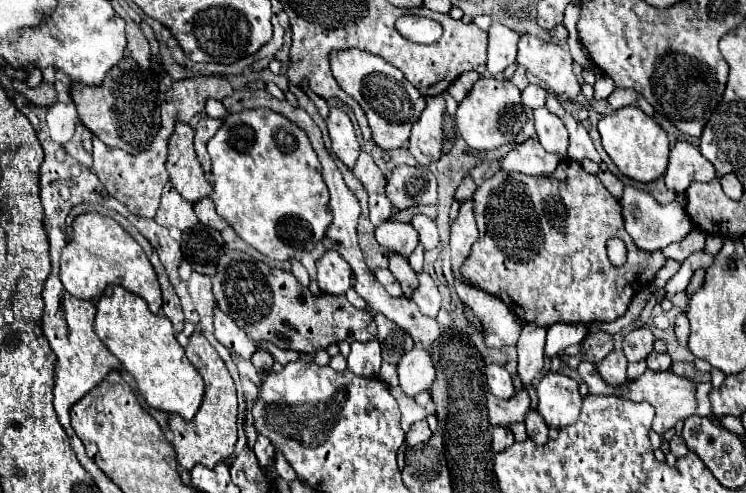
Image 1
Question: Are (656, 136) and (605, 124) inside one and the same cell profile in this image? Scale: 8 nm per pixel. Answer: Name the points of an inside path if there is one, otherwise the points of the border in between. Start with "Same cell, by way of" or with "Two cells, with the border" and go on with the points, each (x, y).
Same cell, by way of (630, 127)

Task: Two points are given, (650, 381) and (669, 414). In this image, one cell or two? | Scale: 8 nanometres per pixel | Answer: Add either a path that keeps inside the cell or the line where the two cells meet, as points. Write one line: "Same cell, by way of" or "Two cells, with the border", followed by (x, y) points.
Same cell, by way of (652, 399)

